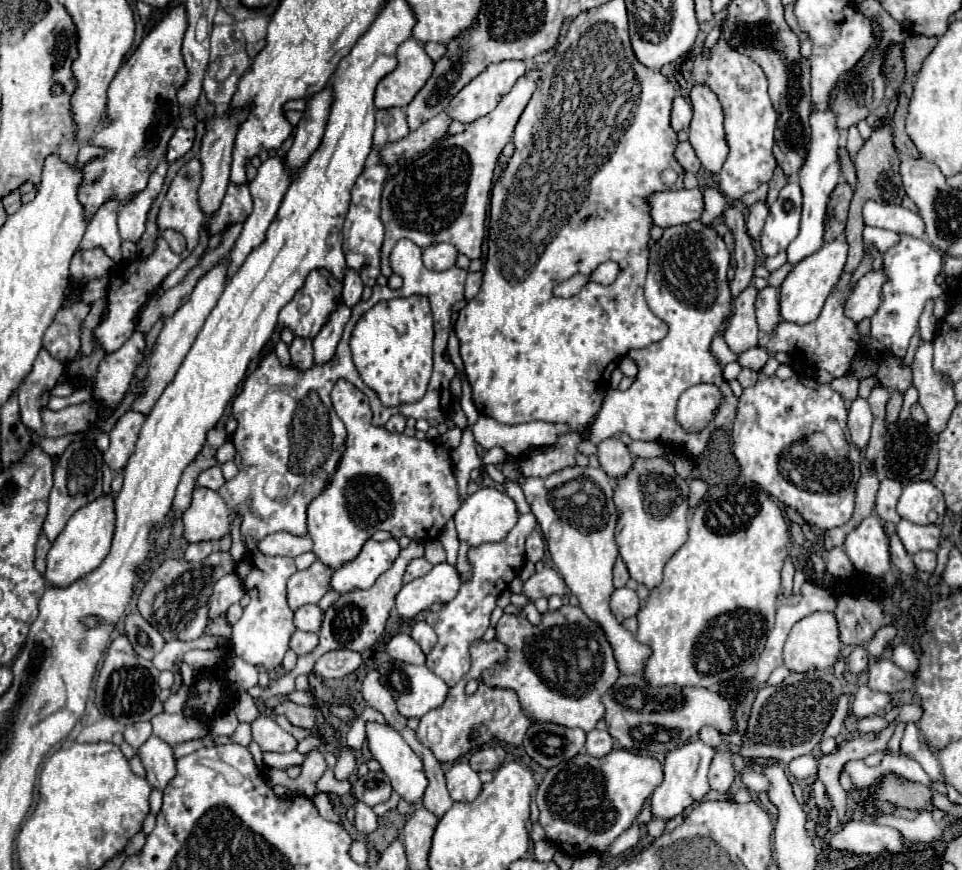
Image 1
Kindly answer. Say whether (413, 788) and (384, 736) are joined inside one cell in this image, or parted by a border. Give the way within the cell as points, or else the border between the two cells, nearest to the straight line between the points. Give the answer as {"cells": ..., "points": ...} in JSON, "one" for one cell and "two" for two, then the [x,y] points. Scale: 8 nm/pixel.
{"cells":"one","points":[[391,762]]}

